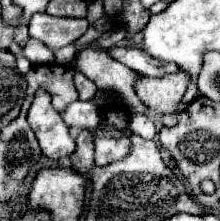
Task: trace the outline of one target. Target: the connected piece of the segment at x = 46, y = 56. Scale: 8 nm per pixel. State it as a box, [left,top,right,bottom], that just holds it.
[24,39,56,65]

